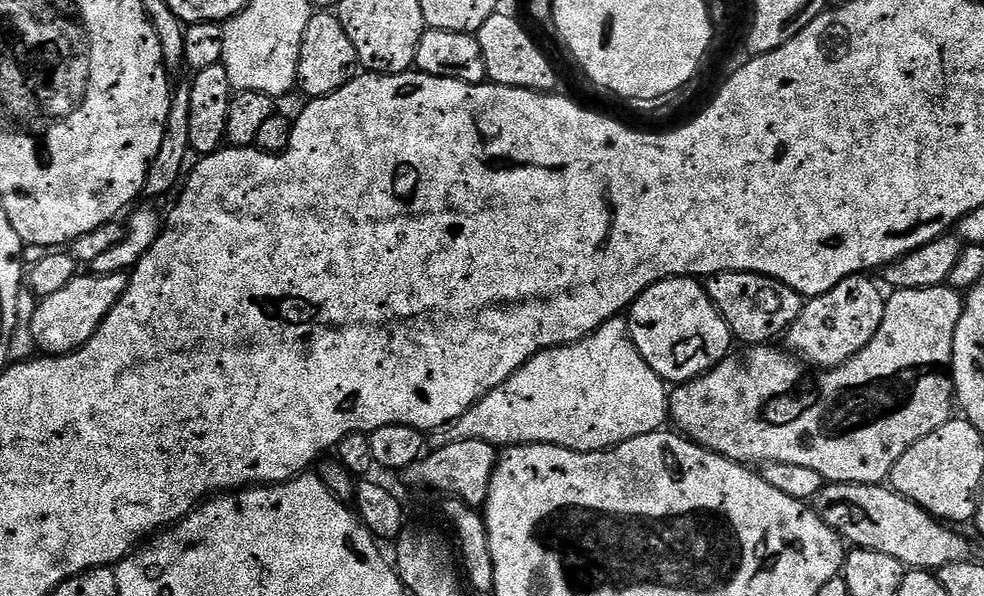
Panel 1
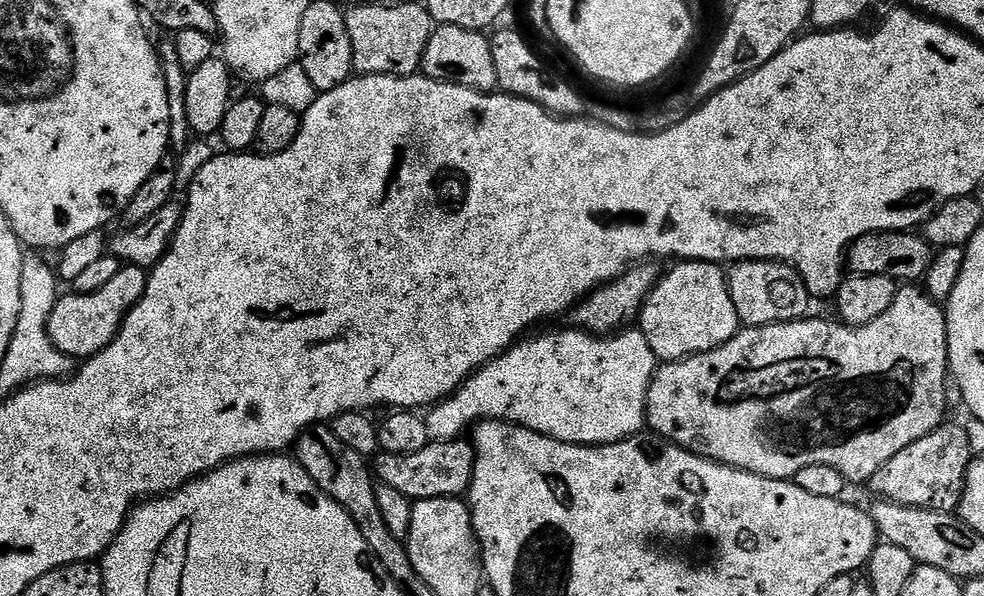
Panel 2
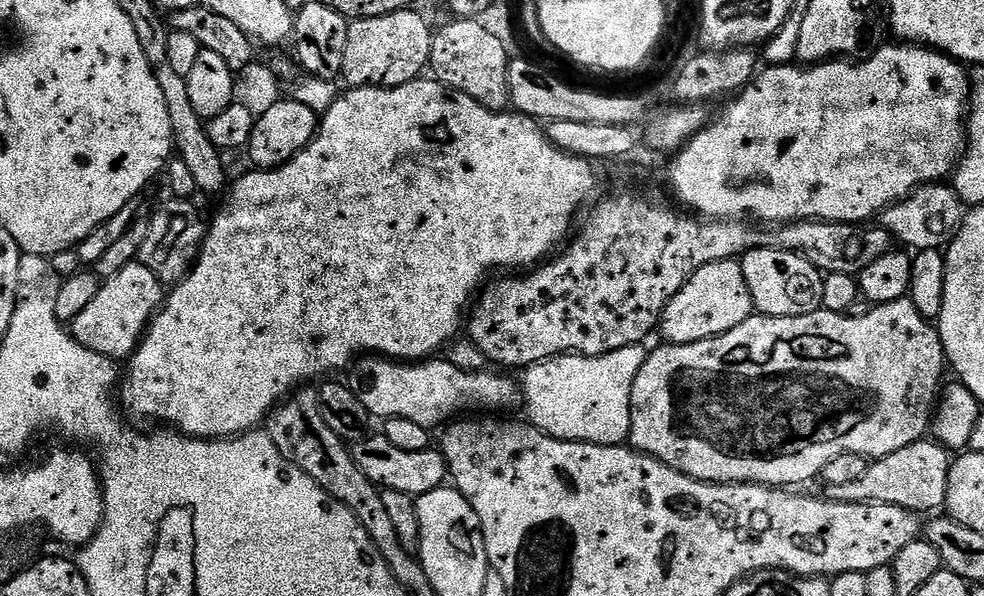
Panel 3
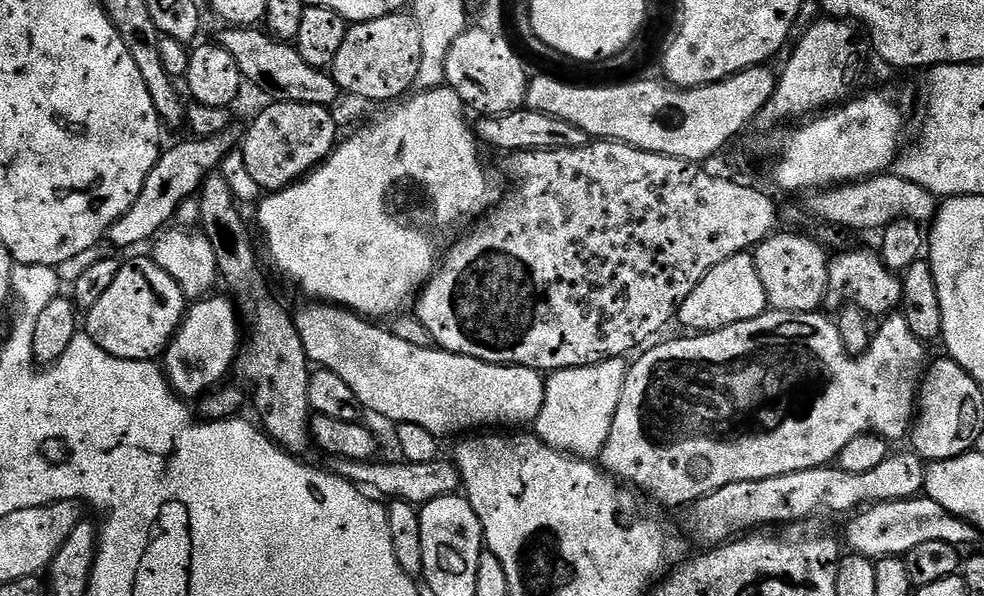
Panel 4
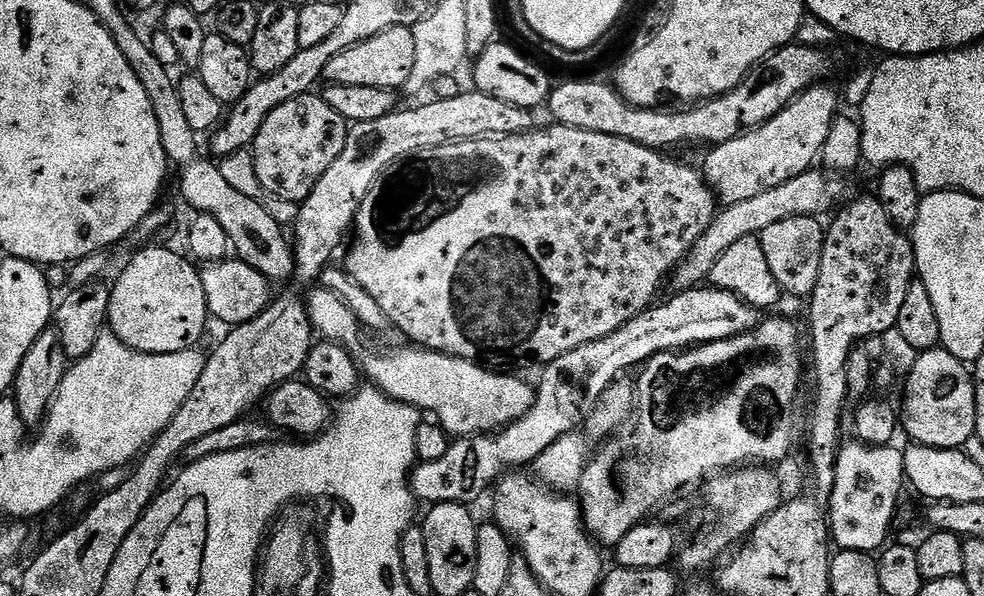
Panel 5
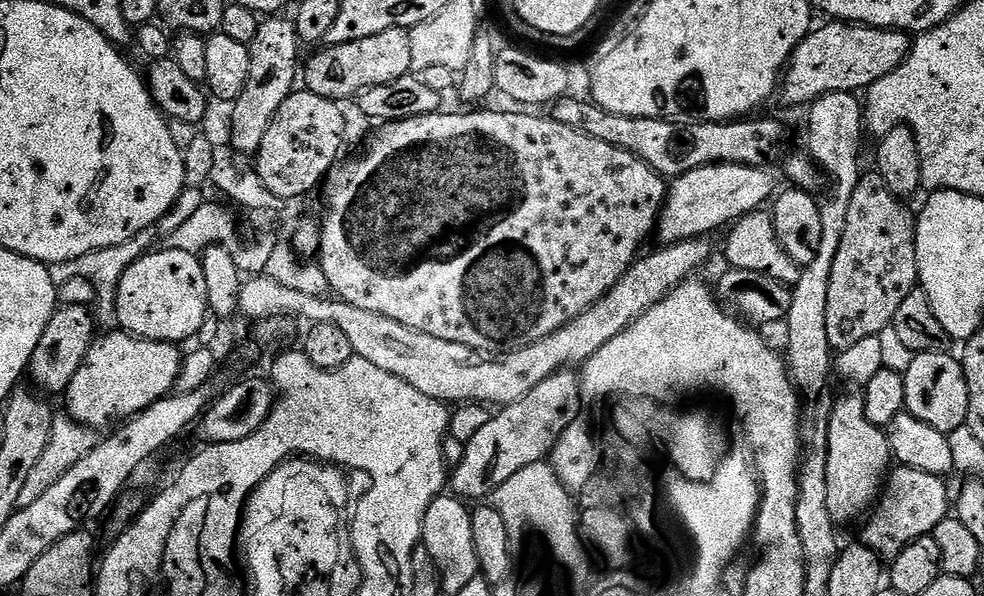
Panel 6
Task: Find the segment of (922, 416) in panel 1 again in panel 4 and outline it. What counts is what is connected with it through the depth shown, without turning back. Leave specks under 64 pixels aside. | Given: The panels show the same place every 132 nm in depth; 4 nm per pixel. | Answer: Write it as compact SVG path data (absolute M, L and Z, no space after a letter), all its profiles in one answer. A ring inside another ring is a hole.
M769 310L758 318L750 318L746 322L734 322L734 326L726 326L716 332L688 334L685 335L688 336L685 340L668 340L665 344L653 343L644 350L649 352L641 351L635 357L637 360L631 361L622 386L622 398L618 398L614 426L610 426L610 438L606 438L606 446L598 457L604 471L609 476L615 476L617 480L639 490L645 497L653 496L658 503L665 504L668 508L676 508L679 504L691 505L700 497L708 496L722 486L730 486L730 482L778 478L778 474L794 474L794 470L810 470L831 465L839 457L846 442L865 434L882 436L889 442L900 440L903 436L905 439L909 435L910 425L918 408L918 393L926 372L925 341L919 340L914 330L906 326L903 314L892 314L879 321L880 329L878 327L875 329L872 345L862 355L851 356L842 346L842 338L835 323L831 319L827 320L822 313L824 312L820 310L814 312Z

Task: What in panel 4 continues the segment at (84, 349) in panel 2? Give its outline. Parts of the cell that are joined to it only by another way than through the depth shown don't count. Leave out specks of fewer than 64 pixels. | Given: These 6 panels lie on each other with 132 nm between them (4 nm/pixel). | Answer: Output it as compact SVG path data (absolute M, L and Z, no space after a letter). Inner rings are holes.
M151 255L136 256L133 260L125 259L121 263L118 278L114 278L106 294L102 294L102 298L98 298L98 302L94 302L94 306L87 309L86 334L94 338L94 342L102 346L102 350L114 354L114 358L155 361L180 329L185 311L186 301L178 282L174 282L174 278L166 270L162 270L162 266L158 266Z

